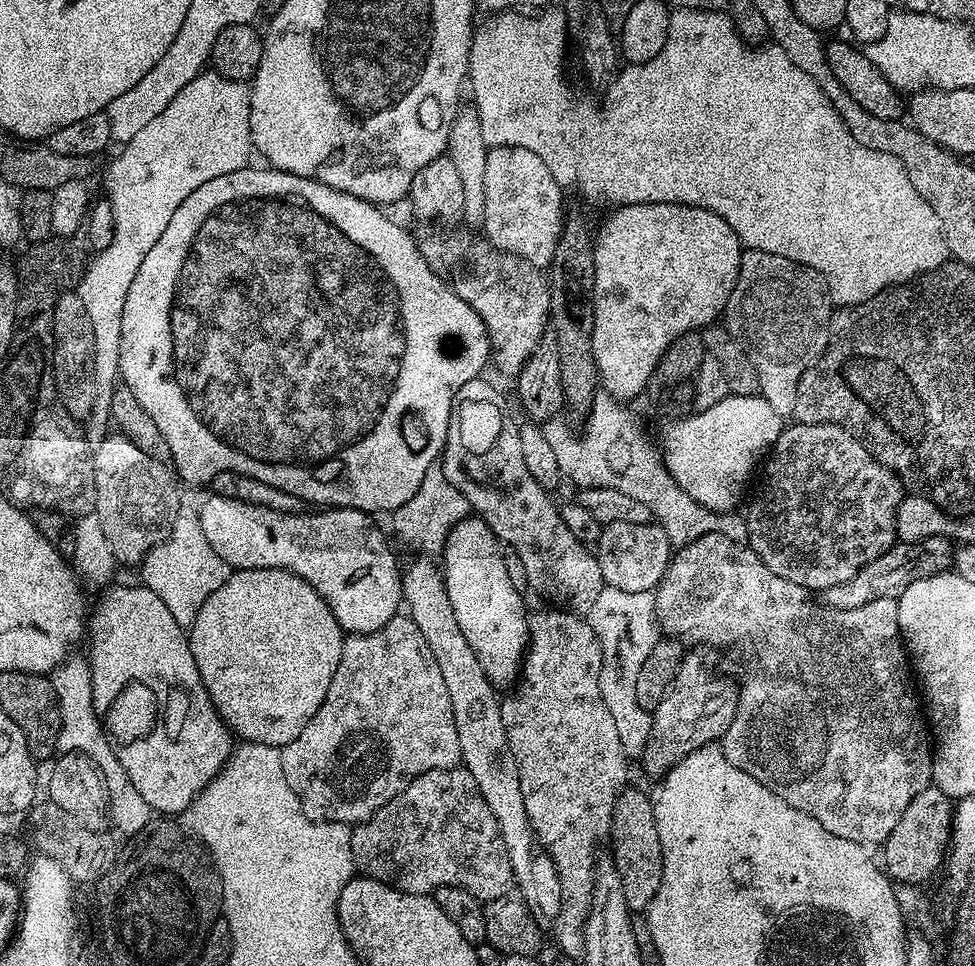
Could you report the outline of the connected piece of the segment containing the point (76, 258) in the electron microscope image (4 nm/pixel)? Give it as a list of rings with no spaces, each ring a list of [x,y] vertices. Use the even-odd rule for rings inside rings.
[[[107,199],[91,205],[86,219],[86,231],[88,236],[75,234],[63,238],[51,238],[44,240],[41,244],[36,244],[24,256],[24,261],[18,264],[19,291],[23,299],[40,300],[44,310],[51,310],[56,304],[56,298],[65,290],[79,285],[81,276],[84,275],[85,268],[88,267],[90,253],[93,251],[92,244],[99,245],[107,243],[112,239],[115,232],[115,218],[112,213],[112,206]]]

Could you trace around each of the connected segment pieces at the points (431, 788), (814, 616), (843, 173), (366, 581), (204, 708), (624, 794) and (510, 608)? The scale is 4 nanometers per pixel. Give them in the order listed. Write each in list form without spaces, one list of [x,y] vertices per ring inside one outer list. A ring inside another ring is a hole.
[[[462,766],[430,770],[426,774],[422,774],[418,778],[411,780],[406,786],[406,790],[402,790],[389,804],[379,808],[369,820],[362,820],[352,828],[350,846],[352,847],[352,858],[355,867],[359,869],[363,875],[369,876],[371,880],[381,880],[383,884],[388,884],[391,888],[402,890],[406,894],[427,896],[435,893],[436,889],[442,886],[458,886],[459,888],[470,890],[470,894],[474,894],[482,902],[487,902],[489,900],[496,900],[498,897],[505,895],[505,893],[511,889],[508,887],[514,884],[512,867],[510,866],[510,854],[506,854],[506,842],[502,842],[502,834],[500,833],[498,822],[494,822],[494,814],[490,814],[490,806],[486,806],[486,802],[478,790],[474,778]]]
[[[711,532],[705,536],[697,536],[693,538],[690,543],[683,545],[683,547],[673,555],[672,561],[668,563],[666,574],[660,580],[660,584],[657,588],[654,589],[654,595],[656,597],[656,622],[659,631],[663,633],[665,637],[679,640],[681,645],[684,646],[704,646],[700,644],[709,644],[712,648],[737,648],[737,650],[740,651],[741,658],[744,659],[740,664],[740,681],[738,680],[740,701],[736,707],[736,717],[732,723],[732,728],[724,736],[722,741],[724,757],[726,757],[726,759],[728,759],[738,770],[750,774],[750,778],[762,782],[762,786],[766,786],[774,794],[778,794],[778,798],[790,802],[790,806],[794,806],[798,810],[810,814],[810,818],[822,822],[822,826],[826,826],[826,830],[830,830],[830,834],[838,834],[838,838],[850,838],[850,842],[858,842],[865,846],[883,845],[884,842],[880,839],[880,832],[886,832],[889,835],[890,830],[894,830],[894,825],[897,824],[898,818],[902,818],[902,813],[905,812],[906,806],[910,806],[910,802],[914,802],[914,794],[922,794],[922,790],[926,790],[932,784],[933,745],[930,743],[930,728],[926,723],[926,716],[922,711],[922,704],[918,699],[917,689],[914,687],[914,676],[910,671],[910,657],[900,639],[898,606],[896,605],[896,600],[893,598],[878,598],[874,602],[866,602],[864,606],[858,606],[857,608],[832,608],[823,602],[817,602],[817,604],[815,604],[814,601],[808,600],[809,593],[802,586],[798,586],[786,578],[778,578],[778,574],[774,574],[774,570],[770,570],[770,566],[766,566],[766,562],[762,562],[762,558],[758,558],[758,554],[752,551],[747,543],[734,540],[730,536],[724,536],[720,532]]]
[[[682,8],[673,11],[670,16],[670,35],[666,46],[660,51],[660,54],[645,64],[628,64],[619,69],[618,75],[610,84],[607,85],[604,96],[604,105],[599,108],[592,100],[579,100],[578,97],[572,96],[572,92],[568,89],[568,84],[564,81],[564,47],[568,44],[569,23],[567,15],[563,11],[544,12],[539,14],[521,14],[516,10],[505,10],[489,15],[488,21],[484,25],[477,27],[472,34],[472,49],[468,55],[468,75],[470,81],[470,92],[472,88],[472,96],[474,107],[478,118],[482,122],[482,138],[486,138],[486,142],[493,148],[509,148],[510,146],[518,146],[526,150],[534,150],[534,154],[538,154],[538,158],[542,158],[542,162],[546,162],[546,166],[550,166],[550,174],[554,174],[554,178],[561,186],[569,186],[573,184],[582,195],[588,200],[605,200],[611,206],[623,206],[625,204],[685,204],[686,206],[694,206],[695,208],[705,208],[714,214],[718,214],[718,218],[725,220],[732,227],[734,234],[740,239],[741,245],[748,250],[762,250],[766,254],[778,254],[782,258],[790,258],[799,264],[805,264],[815,270],[820,277],[824,279],[824,287],[828,289],[828,295],[836,306],[845,304],[857,304],[858,302],[866,302],[870,298],[874,298],[874,294],[878,294],[884,288],[890,288],[893,284],[907,284],[909,280],[915,279],[923,272],[934,270],[938,266],[942,266],[950,256],[944,236],[940,232],[940,219],[938,214],[934,214],[934,210],[926,202],[926,198],[922,198],[922,194],[918,194],[918,190],[914,190],[914,182],[910,182],[910,178],[906,174],[906,170],[899,166],[890,165],[890,157],[881,152],[870,150],[866,146],[859,144],[853,136],[848,135],[847,131],[839,130],[840,132],[828,132],[828,112],[830,116],[830,108],[827,103],[819,102],[816,104],[816,96],[818,100],[818,89],[814,78],[810,78],[810,74],[806,74],[806,70],[798,70],[798,66],[794,66],[794,62],[790,62],[790,58],[781,48],[775,46],[749,46],[745,41],[739,38],[733,40],[720,40],[720,28],[733,27],[732,18],[724,12],[711,12],[710,10],[698,10],[697,8]]]
[[[215,494],[209,497],[198,508],[202,531],[206,533],[210,546],[214,546],[214,554],[225,560],[229,569],[281,568],[298,574],[298,578],[310,582],[310,586],[322,594],[334,618],[338,618],[348,634],[366,634],[378,630],[401,611],[402,570],[396,566],[396,556],[387,538],[380,533],[379,526],[372,521],[375,519],[369,513],[359,512],[357,508],[329,507],[307,514],[286,514],[278,510],[266,510],[266,506],[250,506],[250,502],[238,502],[234,498],[222,498]]]
[[[151,594],[144,596],[104,596],[100,600],[100,605],[96,609],[91,609],[90,623],[86,628],[87,639],[92,639],[88,644],[86,659],[88,665],[92,668],[92,689],[94,690],[94,706],[97,714],[104,725],[104,731],[107,732],[109,740],[112,742],[114,754],[118,754],[118,762],[122,762],[122,767],[126,769],[126,775],[130,777],[130,782],[134,782],[134,790],[146,798],[146,802],[152,807],[156,814],[176,814],[172,812],[187,813],[188,808],[195,802],[200,791],[206,787],[218,773],[224,769],[225,762],[230,758],[234,747],[234,733],[224,720],[218,714],[202,678],[198,674],[198,666],[194,662],[194,654],[190,654],[188,645],[188,634],[186,629],[178,626],[174,622],[170,610],[166,610],[162,598]]]
[[[625,786],[620,791],[618,802],[612,815],[612,831],[610,859],[616,866],[618,878],[622,878],[622,894],[626,894],[628,907],[633,910],[647,909],[648,904],[658,894],[658,886],[662,886],[662,842],[658,838],[658,826],[652,809],[654,800],[640,788]]]
[[[459,520],[448,532],[442,553],[442,575],[446,594],[454,606],[454,618],[470,642],[470,650],[478,654],[486,678],[497,689],[508,690],[517,683],[524,653],[528,650],[529,609],[524,609],[521,589],[510,580],[502,545],[485,520]]]

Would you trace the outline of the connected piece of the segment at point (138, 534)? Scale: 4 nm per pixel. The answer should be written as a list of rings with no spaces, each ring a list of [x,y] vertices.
[[[123,434],[115,435],[106,437],[100,445],[92,448],[92,469],[96,487],[94,515],[98,518],[98,522],[102,522],[102,531],[105,532],[106,539],[110,541],[117,561],[121,565],[136,566],[149,550],[168,537],[174,518],[182,507],[182,500],[180,500],[179,490],[176,489],[177,481],[165,465],[154,462],[154,458],[142,454],[142,450],[138,450],[138,446],[134,446],[134,442],[130,442]]]

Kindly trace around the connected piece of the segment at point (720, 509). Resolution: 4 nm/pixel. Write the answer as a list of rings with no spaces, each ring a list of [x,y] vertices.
[[[729,394],[714,406],[693,411],[668,422],[664,428],[664,444],[662,443],[664,464],[674,482],[678,482],[680,489],[691,498],[693,505],[707,508],[709,512],[728,514],[739,506],[740,499],[744,496],[744,487],[747,486],[756,463],[758,468],[769,449],[778,442],[785,427],[785,417],[778,415],[771,408],[770,402],[766,402],[766,398]]]

